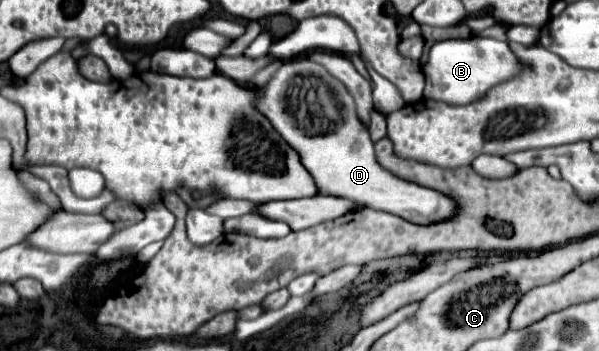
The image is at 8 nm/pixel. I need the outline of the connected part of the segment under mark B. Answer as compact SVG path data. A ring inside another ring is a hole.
M469 37L465 41L449 39L449 41L435 43L429 51L429 63L423 67L423 71L425 71L425 81L427 81L425 99L445 101L451 105L467 105L467 103L481 99L493 85L515 77L521 71L521 63L517 61L513 51L509 49L507 41L497 41L497 39L489 39L489 37Z

